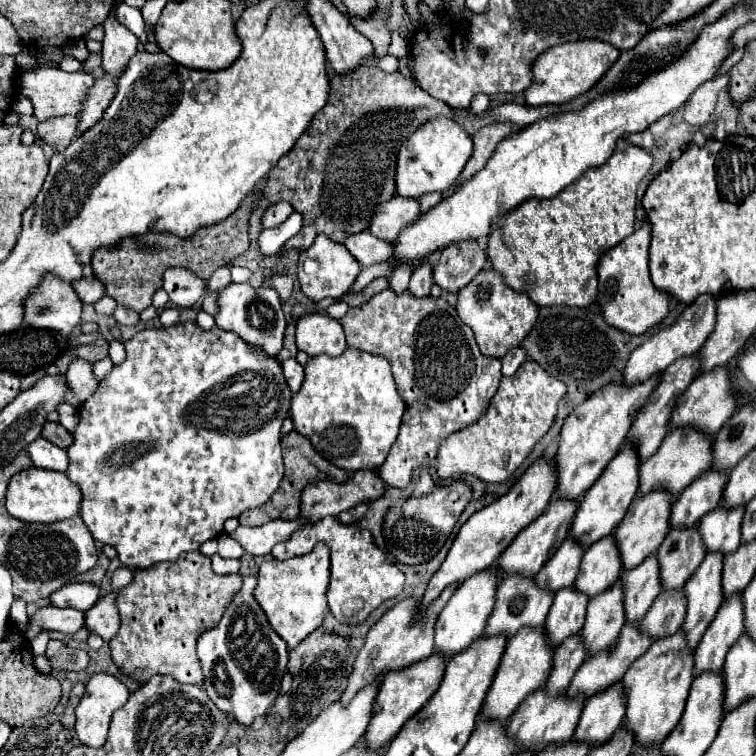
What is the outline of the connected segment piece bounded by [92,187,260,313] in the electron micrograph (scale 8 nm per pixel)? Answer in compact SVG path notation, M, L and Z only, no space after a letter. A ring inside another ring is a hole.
M256 187L254 193L250 193L250 197L244 199L244 203L240 205L240 209L228 217L222 223L210 225L210 227L202 227L198 229L192 237L188 239L178 239L172 235L156 235L156 233L148 233L148 237L134 237L124 241L120 245L120 249L98 249L96 255L92 257L92 269L96 273L96 277L100 281L104 281L106 293L116 299L118 305L134 309L134 311L144 311L146 307L150 307L152 303L152 293L156 289L162 287L162 273L170 267L186 267L192 269L198 277L212 277L212 273L218 267L228 265L234 257L242 255L248 249L248 229L246 229L246 221L248 221L248 213L252 207L252 201L260 197L260 189Z

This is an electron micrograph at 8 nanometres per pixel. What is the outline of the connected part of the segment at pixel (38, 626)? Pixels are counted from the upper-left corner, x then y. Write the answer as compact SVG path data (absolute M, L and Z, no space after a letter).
M54 605L38 609L26 621L26 639L34 639L44 629L54 629L62 633L76 633L84 627L84 613L76 609L58 609Z

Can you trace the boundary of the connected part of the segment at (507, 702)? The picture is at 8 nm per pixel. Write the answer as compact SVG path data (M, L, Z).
M520 629L516 637L512 637L506 645L494 681L488 689L488 695L482 705L482 719L494 719L506 723L508 717L522 705L522 701L544 685L544 677L548 677L548 669L552 665L552 649L548 649L548 641L544 637L544 629Z

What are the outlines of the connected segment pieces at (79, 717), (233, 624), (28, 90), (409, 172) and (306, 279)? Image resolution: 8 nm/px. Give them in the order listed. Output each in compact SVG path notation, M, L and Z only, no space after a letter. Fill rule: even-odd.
M98 673L86 683L86 693L76 707L76 735L82 745L102 747L110 727L110 717L120 709L130 691L128 687L108 673Z
M242 577L242 587L232 597L220 623L202 633L196 645L208 697L218 709L234 715L240 725L252 725L256 717L268 711L280 693L280 681L288 663L288 647L268 625L266 613L254 599L254 587L256 577Z
M42 67L36 71L28 71L20 77L20 91L32 101L34 115L38 121L48 121L52 117L62 117L62 115L80 117L80 113L84 111L86 95L92 89L92 85L94 85L92 75L84 75L82 71L66 73L58 67Z
M434 119L426 123L422 129L412 133L400 153L396 165L396 191L402 197L422 197L432 191L446 191L454 185L458 175L462 173L468 157L472 155L472 139L462 129L462 125L450 119Z
M320 233L312 247L300 253L300 263L298 263L298 281L302 287L302 293L312 299L314 303L322 301L324 297L334 297L340 299L356 281L360 273L360 263L344 249L344 245L330 241L324 233Z

